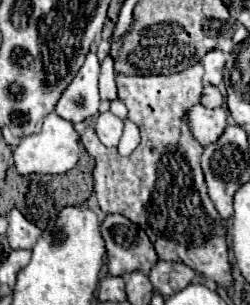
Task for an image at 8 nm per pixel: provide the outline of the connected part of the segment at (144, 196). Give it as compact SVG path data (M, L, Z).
M200 64L170 76L124 76L116 74L118 98L128 108L128 118L140 128L138 148L122 158L116 148L104 146L94 128L86 128L82 144L96 160L94 192L104 214L118 212L144 228L160 260L184 262L218 286L232 286L228 262L226 222L208 198L200 170L202 146L190 136L182 116L186 108L200 102L204 68Z

